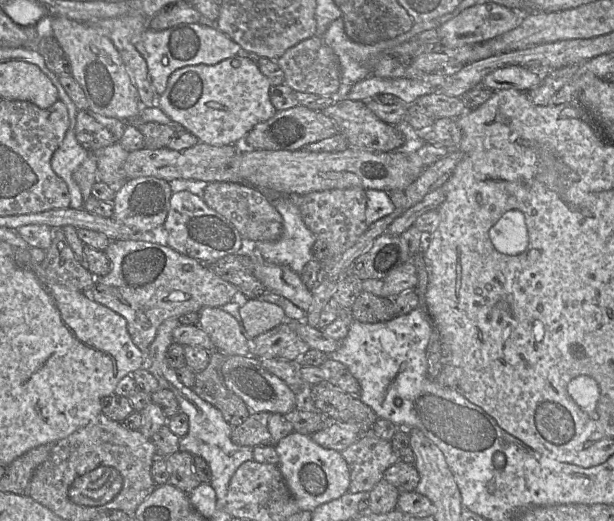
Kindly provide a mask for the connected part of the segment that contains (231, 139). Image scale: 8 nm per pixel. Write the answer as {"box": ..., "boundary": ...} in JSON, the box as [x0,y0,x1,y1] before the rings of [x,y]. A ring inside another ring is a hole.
{"box":[156,56,277,147],"boundary":[[[235,56],[215,65],[193,65],[175,70],[168,79],[165,91],[158,97],[156,106],[175,124],[197,137],[199,142],[237,147],[256,124],[268,120],[277,112],[269,98],[270,87],[270,81],[259,71],[255,61]]]}

